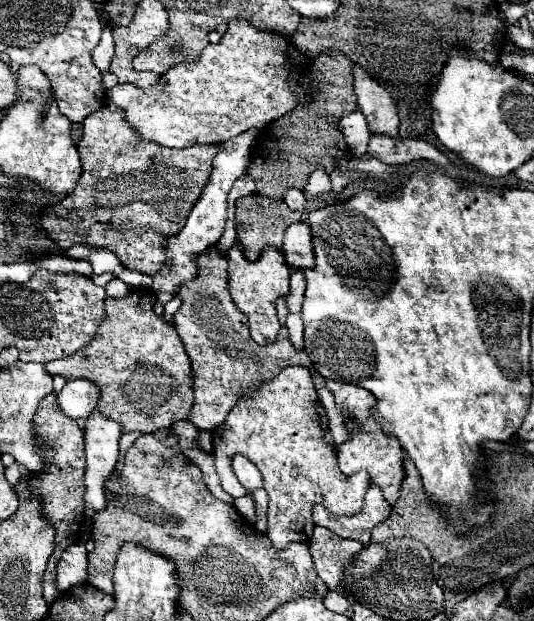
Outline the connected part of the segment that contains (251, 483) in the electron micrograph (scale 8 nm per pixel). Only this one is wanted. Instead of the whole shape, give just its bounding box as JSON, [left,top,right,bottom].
[231,455,263,493]

